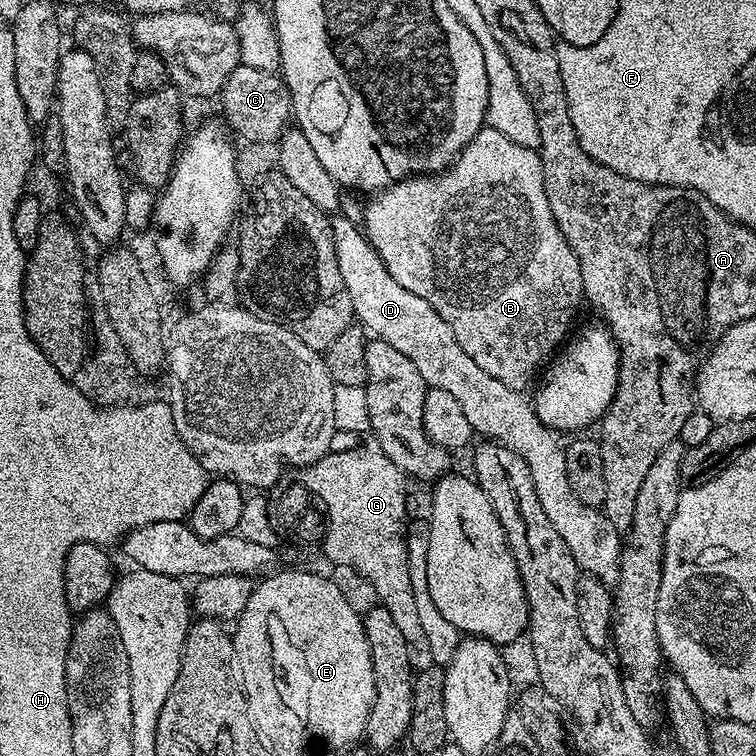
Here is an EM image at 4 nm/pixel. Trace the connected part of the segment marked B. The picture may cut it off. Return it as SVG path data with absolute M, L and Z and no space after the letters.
M485 126L480 129L478 134L474 134L472 141L461 150L454 163L445 168L444 171L435 174L409 176L407 180L400 180L397 184L390 184L387 188L379 189L373 196L376 197L364 208L364 224L362 220L362 228L368 239L375 246L378 255L384 259L386 270L394 278L394 282L398 282L398 286L406 286L406 290L410 290L410 294L418 294L418 298L426 298L426 302L430 302L430 306L434 306L434 310L438 310L438 314L442 314L446 326L450 326L450 330L454 330L454 338L458 338L458 346L462 346L462 350L466 350L466 354L470 354L470 358L474 358L474 362L478 362L478 366L482 366L482 370L486 370L486 374L490 374L490 378L498 378L498 382L506 382L506 386L517 390L527 389L527 384L532 379L535 381L541 375L545 365L555 357L565 341L569 339L570 333L573 331L572 319L575 318L576 311L579 310L580 304L582 305L584 300L584 287L582 286L582 274L578 270L578 258L574 258L574 250L570 250L566 238L562 238L562 230L558 230L558 222L554 222L554 214L550 214L550 202L546 202L546 186L542 178L542 162L540 161L539 151L536 148L527 148L524 145L519 145L518 142L511 141L506 135L499 133L498 130Z

